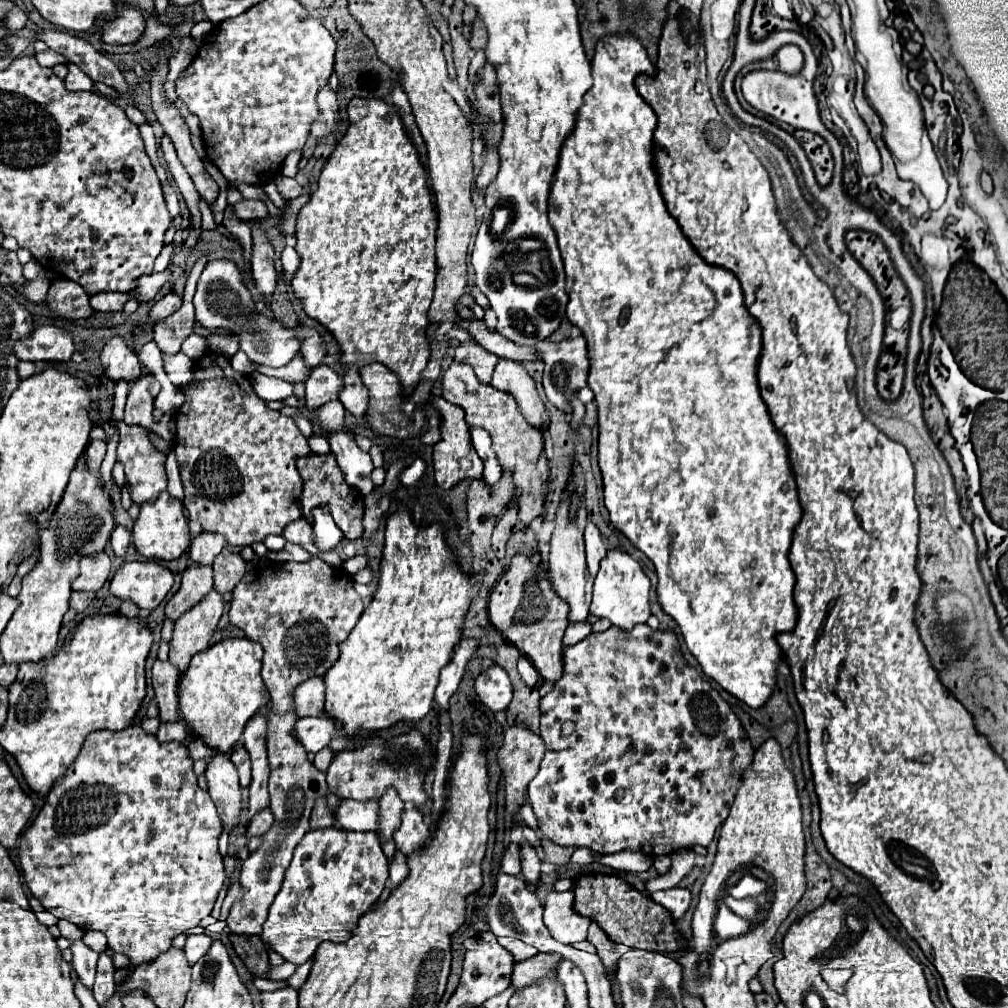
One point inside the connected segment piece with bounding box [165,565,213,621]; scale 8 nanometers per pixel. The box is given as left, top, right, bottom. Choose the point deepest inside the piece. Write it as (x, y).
(197, 581)

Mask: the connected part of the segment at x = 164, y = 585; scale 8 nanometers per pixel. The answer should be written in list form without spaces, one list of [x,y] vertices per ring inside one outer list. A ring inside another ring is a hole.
[[[127,561],[111,579],[111,593],[131,599],[139,609],[153,611],[169,593],[173,573],[155,561]]]

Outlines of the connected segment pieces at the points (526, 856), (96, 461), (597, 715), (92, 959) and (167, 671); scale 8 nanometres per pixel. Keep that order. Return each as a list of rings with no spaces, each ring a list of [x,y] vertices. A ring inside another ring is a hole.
[[[523,845],[521,847],[521,867],[523,867],[523,875],[525,881],[539,885],[539,877],[541,877],[541,859],[537,855],[537,851],[531,845]]]
[[[101,439],[91,441],[91,443],[89,443],[89,447],[87,447],[89,467],[91,467],[91,469],[99,469],[99,465],[101,465],[103,457],[105,457],[105,441],[101,441]]]
[[[637,623],[629,631],[611,625],[607,631],[591,633],[583,641],[567,645],[563,649],[563,677],[553,683],[553,689],[545,697],[541,697],[541,737],[547,751],[541,761],[539,773],[529,783],[529,803],[539,819],[539,827],[545,837],[557,845],[587,847],[597,853],[619,853],[629,849],[645,853],[649,857],[659,857],[673,853],[673,849],[691,849],[693,845],[707,847],[715,837],[717,827],[727,819],[729,807],[739,787],[739,773],[747,769],[747,763],[751,763],[753,755],[753,747],[737,715],[731,711],[727,701],[723,701],[723,697],[711,687],[711,683],[699,677],[699,673],[691,665],[687,665],[675,633],[669,629],[655,631],[645,623]],[[567,719],[575,721],[575,729],[573,733],[563,735],[561,725]]]
[[[75,941],[71,943],[71,953],[73,953],[73,969],[77,971],[79,979],[83,979],[83,983],[87,983],[87,987],[93,987],[93,979],[95,979],[95,967],[97,967],[97,959],[99,953],[91,951],[83,941]]]
[[[157,659],[153,665],[153,691],[155,691],[155,701],[159,705],[161,723],[175,723],[179,719],[177,681],[179,681],[179,671],[169,661],[163,663]]]

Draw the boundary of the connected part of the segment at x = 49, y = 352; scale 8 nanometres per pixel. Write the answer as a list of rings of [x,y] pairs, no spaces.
[[[53,325],[37,327],[27,343],[15,347],[21,361],[69,361],[73,355],[71,333]]]

